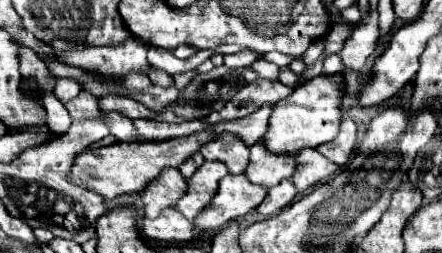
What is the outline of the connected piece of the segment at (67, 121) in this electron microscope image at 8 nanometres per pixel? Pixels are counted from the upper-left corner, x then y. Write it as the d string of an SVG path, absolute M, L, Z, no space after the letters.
M54 92L41 99L47 114L46 124L57 134L65 134L72 125L72 119L65 106L56 98Z

